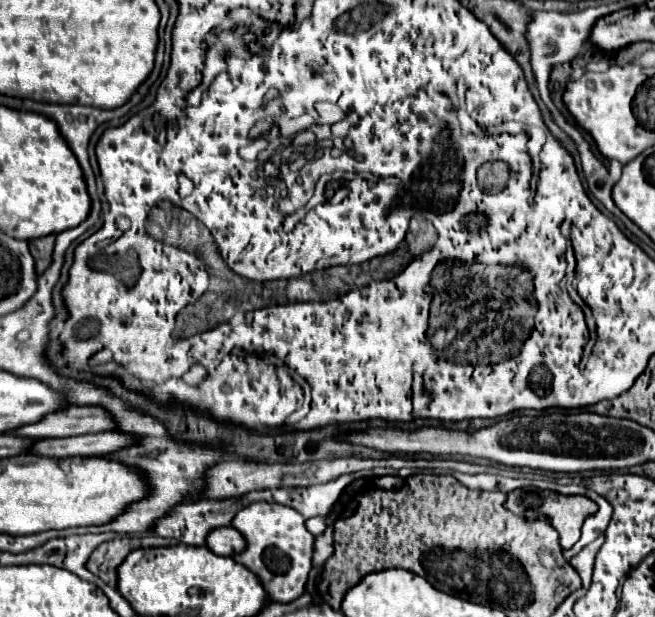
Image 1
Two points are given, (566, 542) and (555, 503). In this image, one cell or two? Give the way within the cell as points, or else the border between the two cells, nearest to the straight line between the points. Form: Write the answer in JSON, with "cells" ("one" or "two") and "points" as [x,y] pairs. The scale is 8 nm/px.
{"cells":"one","points":[[568,523]]}

